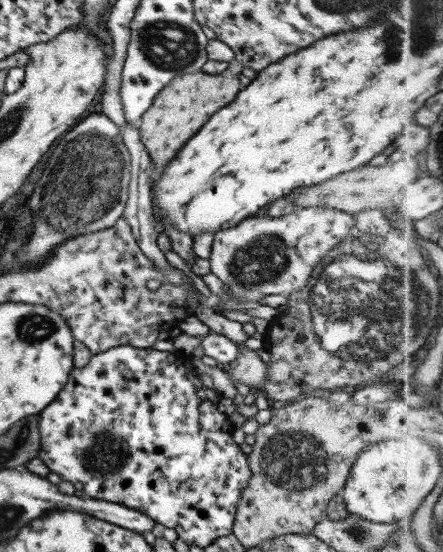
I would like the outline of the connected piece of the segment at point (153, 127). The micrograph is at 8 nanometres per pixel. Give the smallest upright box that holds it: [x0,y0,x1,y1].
[138,60,240,175]

